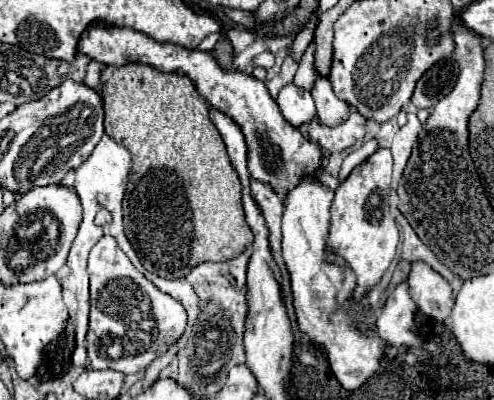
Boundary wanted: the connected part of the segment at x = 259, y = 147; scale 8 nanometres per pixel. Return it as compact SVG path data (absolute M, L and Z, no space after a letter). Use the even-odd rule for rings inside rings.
M93 25L89 27L83 35L81 35L81 41L79 41L79 53L85 53L89 55L91 59L99 61L99 63L105 63L105 65L125 65L125 63L145 63L145 65L151 65L155 67L157 71L165 71L165 73L183 73L187 75L197 91L207 99L209 105L217 107L219 111L223 111L225 115L229 115L243 131L245 135L245 141L247 141L247 147L249 147L249 173L251 177L255 177L257 181L263 181L267 185L271 185L277 195L285 197L289 189L293 189L297 183L299 183L299 177L309 173L309 175L319 175L319 163L321 163L321 149L311 143L307 137L303 137L303 133L299 133L293 125L289 125L279 109L279 105L275 103L275 99L269 95L267 87L263 81L255 79L253 75L247 75L247 73L241 73L241 71L235 71L235 69L221 69L215 61L215 57L207 51L199 51L199 49L185 49L181 45L173 45L173 43L157 43L155 39L151 39L149 35L145 33L139 33L131 27L109 27L109 25Z

